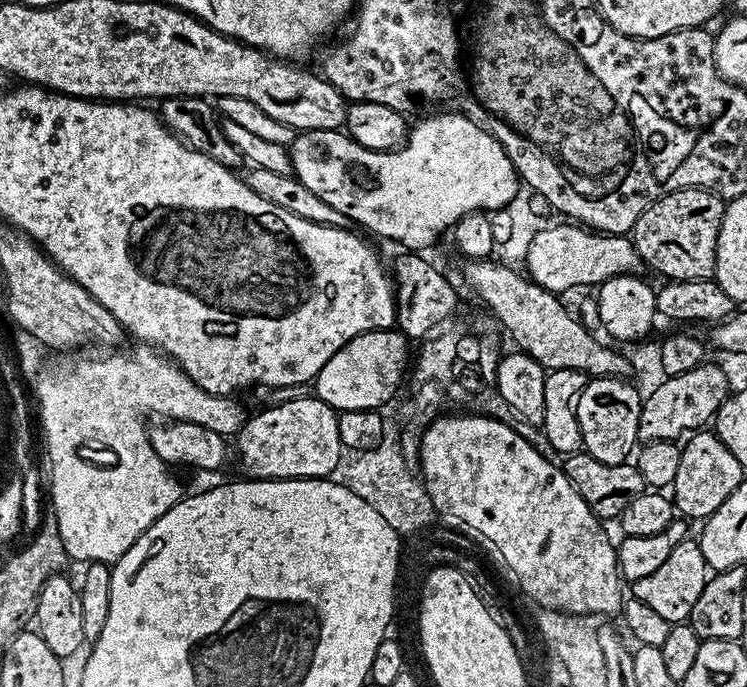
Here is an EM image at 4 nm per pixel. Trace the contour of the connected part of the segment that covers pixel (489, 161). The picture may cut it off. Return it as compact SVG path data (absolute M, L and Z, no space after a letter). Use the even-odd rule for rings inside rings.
M440 110L437 116L428 116L425 120L420 120L416 125L411 125L410 131L407 133L406 139L401 147L391 152L379 152L378 150L370 150L366 146L362 146L358 142L354 142L352 137L340 130L330 132L302 132L297 135L296 139L290 145L292 153L292 170L296 179L302 182L302 186L306 186L309 190L314 190L314 194L318 194L318 198L322 198L322 202L330 202L330 206L334 206L334 210L342 210L342 214L348 216L349 221L361 224L361 229L369 228L372 232L377 232L380 236L385 236L388 240L400 244L404 250L424 250L420 248L428 248L440 236L440 231L451 229L465 216L467 212L477 210L489 210L488 208L498 208L496 210L504 210L508 203L518 194L518 177L515 166L510 162L510 158L506 154L506 150L498 143L494 137L489 134L480 125L474 123L469 116L462 116L459 112L451 110Z

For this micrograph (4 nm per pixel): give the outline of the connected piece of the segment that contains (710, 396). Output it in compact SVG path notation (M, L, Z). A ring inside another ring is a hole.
M705 362L686 374L661 379L661 384L640 405L638 437L641 441L679 441L685 434L703 429L713 419L730 395L728 376L716 364ZM681 435L681 436L680 436Z

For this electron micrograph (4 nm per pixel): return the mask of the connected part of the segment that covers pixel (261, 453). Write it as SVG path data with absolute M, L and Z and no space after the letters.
M315 394L284 400L245 419L234 444L240 447L243 475L258 480L314 480L336 472L342 445L338 434L338 412Z

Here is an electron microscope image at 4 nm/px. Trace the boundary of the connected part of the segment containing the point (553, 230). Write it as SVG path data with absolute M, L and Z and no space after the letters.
M568 224L537 229L526 254L524 266L528 268L527 275L548 292L565 294L572 288L592 284L599 286L612 277L644 274L646 265L631 237L597 233L576 224Z

